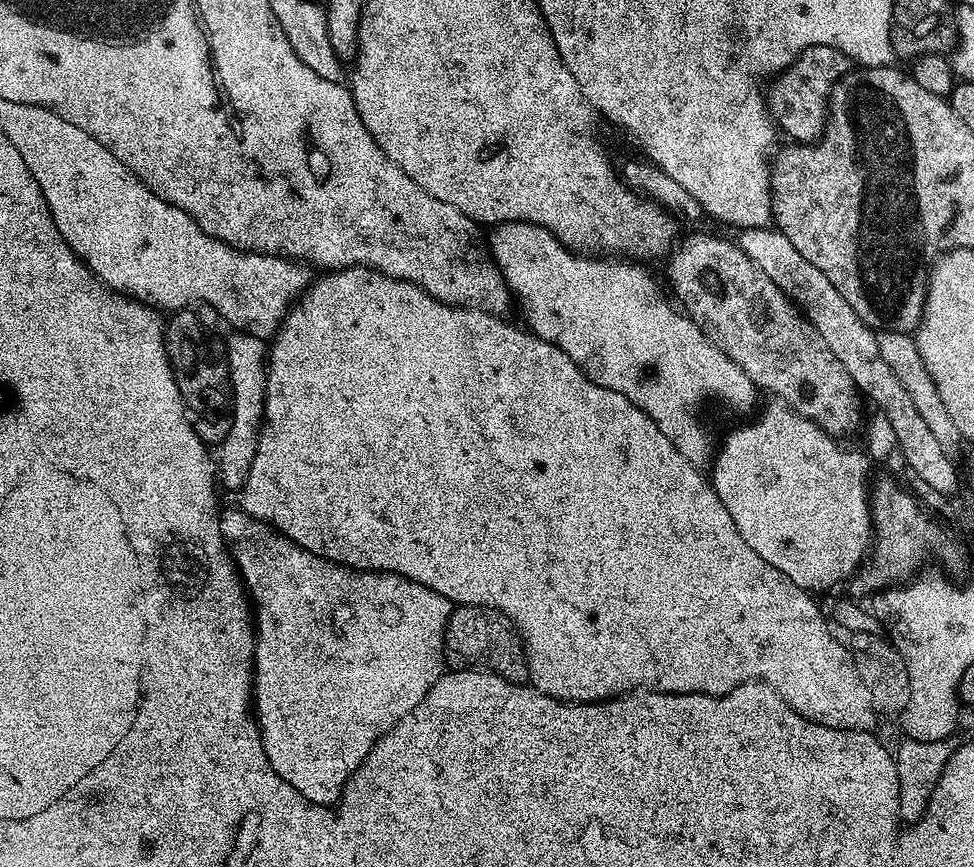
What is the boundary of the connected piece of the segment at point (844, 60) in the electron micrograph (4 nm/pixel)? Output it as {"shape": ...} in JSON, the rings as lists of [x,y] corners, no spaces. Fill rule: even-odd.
{"shape":[[[810,46],[799,56],[799,58],[784,69],[775,77],[776,85],[772,88],[772,96],[767,97],[766,104],[770,109],[770,114],[774,119],[774,123],[781,133],[784,132],[789,137],[789,141],[798,144],[815,144],[825,135],[828,126],[828,99],[832,97],[834,86],[848,75],[850,71],[850,61],[846,54],[842,54],[842,50],[838,50],[834,46]]]}

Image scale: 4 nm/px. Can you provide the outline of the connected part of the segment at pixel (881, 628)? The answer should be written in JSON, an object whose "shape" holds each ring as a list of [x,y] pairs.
{"shape":[[[867,556],[861,561],[856,561],[855,574],[848,586],[852,588],[851,599],[857,601],[862,609],[868,610],[870,614],[874,614],[876,629],[872,631],[872,635],[863,638],[860,633],[847,632],[844,636],[845,655],[850,657],[853,671],[856,671],[857,677],[864,684],[867,699],[871,705],[872,723],[867,727],[843,727],[842,731],[846,737],[854,737],[856,735],[867,735],[878,738],[878,742],[886,749],[891,749],[894,742],[891,742],[892,728],[899,729],[901,733],[907,729],[907,712],[912,702],[912,672],[910,672],[910,662],[904,654],[904,650],[897,644],[896,634],[892,631],[887,616],[876,607],[876,602],[880,596],[888,595],[888,592],[904,591],[906,588],[912,588],[913,585],[919,583],[923,571],[914,566],[903,572],[903,575],[892,576],[889,580],[881,580],[879,583],[872,583],[870,579],[876,568],[876,562],[871,556]]]}

